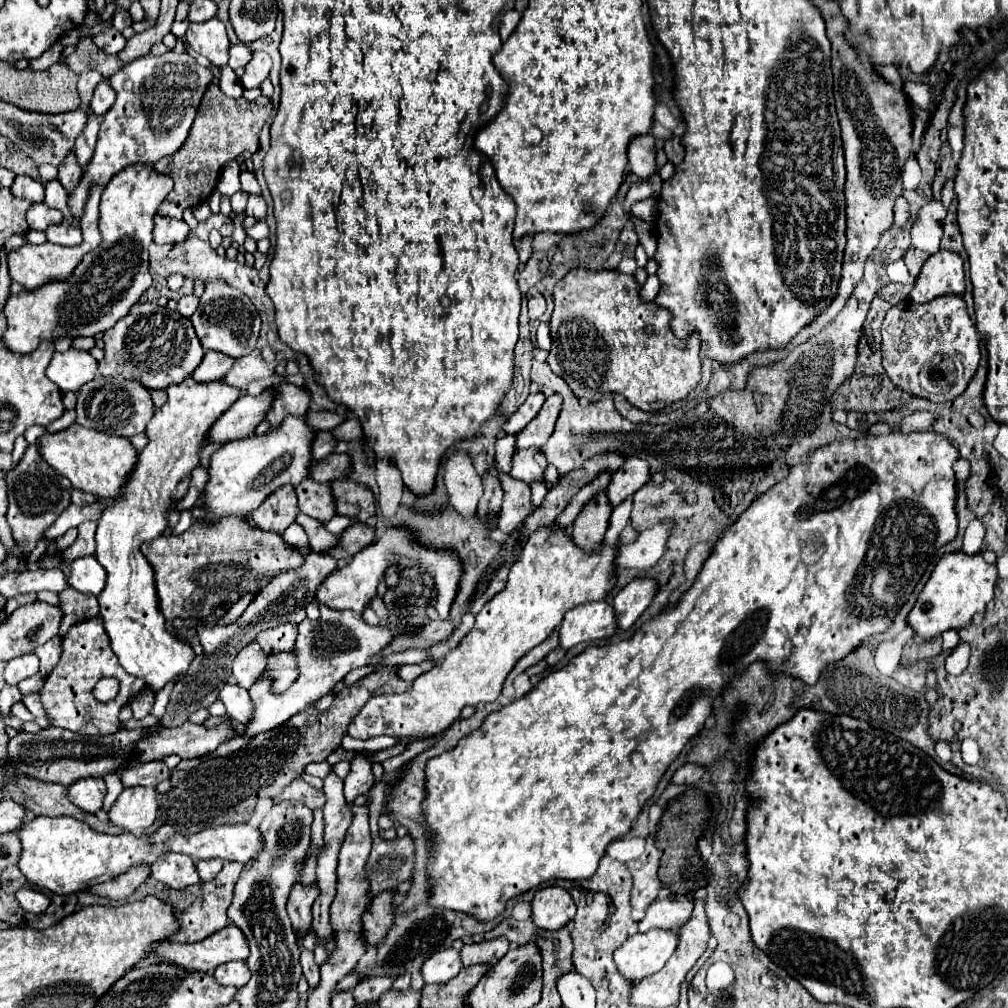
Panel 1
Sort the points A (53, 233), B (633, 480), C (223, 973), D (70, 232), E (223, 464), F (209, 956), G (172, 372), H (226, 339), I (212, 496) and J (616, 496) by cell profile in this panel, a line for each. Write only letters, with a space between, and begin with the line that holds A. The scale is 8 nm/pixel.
A D
B J
C
E I
F
G
H

